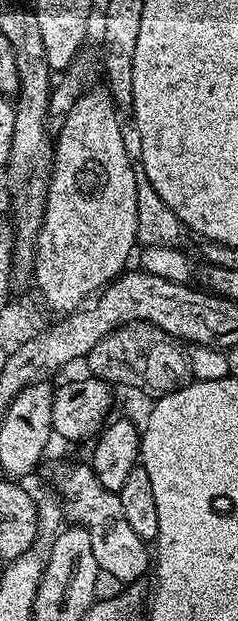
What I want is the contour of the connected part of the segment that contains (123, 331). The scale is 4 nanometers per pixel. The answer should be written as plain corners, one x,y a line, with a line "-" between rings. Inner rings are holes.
127,322
111,330
90,350
85,359
90,377
119,386
132,386
150,396
172,394
189,378
188,351
178,338
148,322

